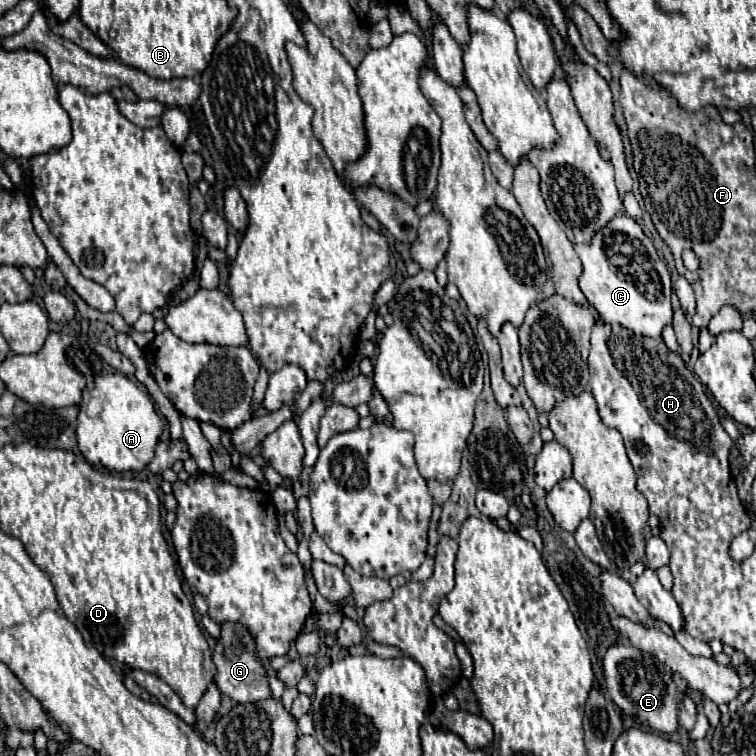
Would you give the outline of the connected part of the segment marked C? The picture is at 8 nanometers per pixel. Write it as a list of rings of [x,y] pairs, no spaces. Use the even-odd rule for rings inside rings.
[[[618,214],[590,244],[576,244],[574,248],[584,266],[580,288],[602,320],[606,324],[620,324],[636,336],[660,338],[664,326],[672,324],[670,272],[640,224],[626,214]],[[654,262],[660,266],[654,266]]]

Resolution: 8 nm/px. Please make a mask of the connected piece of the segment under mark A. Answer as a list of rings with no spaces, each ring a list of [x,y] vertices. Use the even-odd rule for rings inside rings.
[[[104,374],[94,380],[82,394],[82,404],[76,420],[76,438],[80,454],[94,466],[104,466],[114,472],[144,470],[154,458],[154,448],[162,434],[162,420],[152,398],[136,382],[124,374]],[[96,404],[96,410],[92,410]]]

